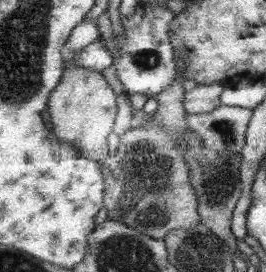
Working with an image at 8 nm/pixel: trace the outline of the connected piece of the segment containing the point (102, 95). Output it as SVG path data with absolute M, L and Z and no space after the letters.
M66 52L66 69L62 82L52 91L47 112L53 125L52 133L58 141L76 145L81 156L88 160L106 160L108 136L115 131L119 112L119 96L112 90L100 72L82 68L75 62L75 52Z

